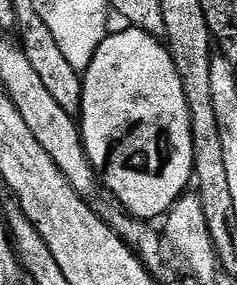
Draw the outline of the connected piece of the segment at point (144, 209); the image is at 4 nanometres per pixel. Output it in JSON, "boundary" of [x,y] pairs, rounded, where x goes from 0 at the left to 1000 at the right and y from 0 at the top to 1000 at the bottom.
{"boundary":[[[540,91],[519,105],[527,112],[477,109],[439,130],[439,140],[397,189],[397,204],[380,218],[380,232],[346,256],[354,326],[346,330],[346,358],[338,361],[329,396],[338,481],[354,491],[354,523],[371,544],[371,565],[405,593],[435,670],[485,712],[502,716],[540,754],[570,758],[578,772],[603,772],[612,779],[658,779],[658,768],[671,775],[679,761],[722,737],[730,716],[797,670],[802,649],[819,632],[819,607],[810,600],[810,586],[819,582],[819,484],[810,481],[802,386],[785,358],[785,330],[768,316],[768,274],[734,232],[726,196],[709,186],[705,165],[662,130],[616,119],[578,98]]]}

